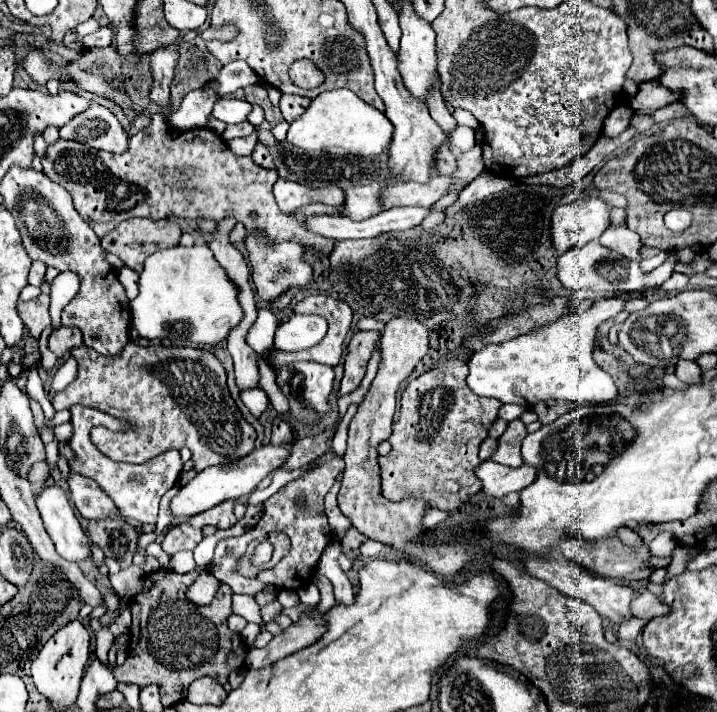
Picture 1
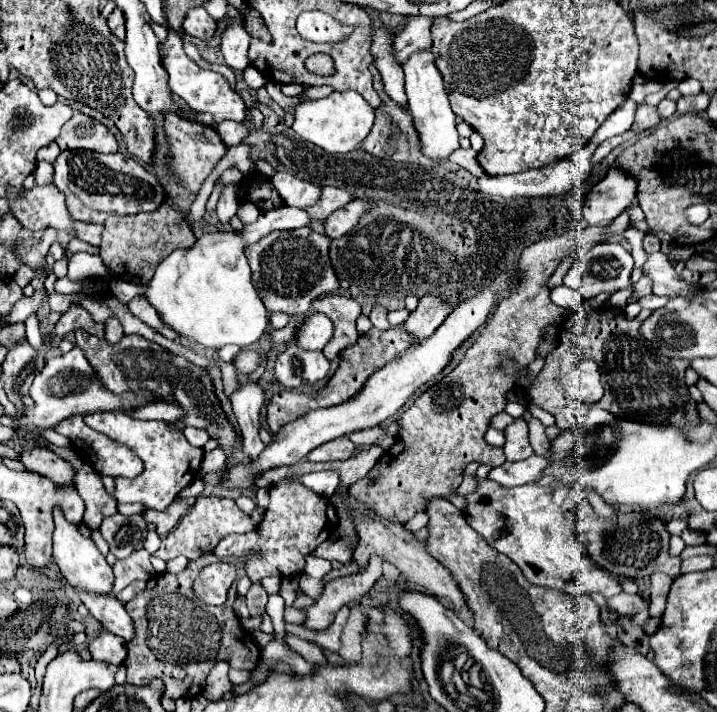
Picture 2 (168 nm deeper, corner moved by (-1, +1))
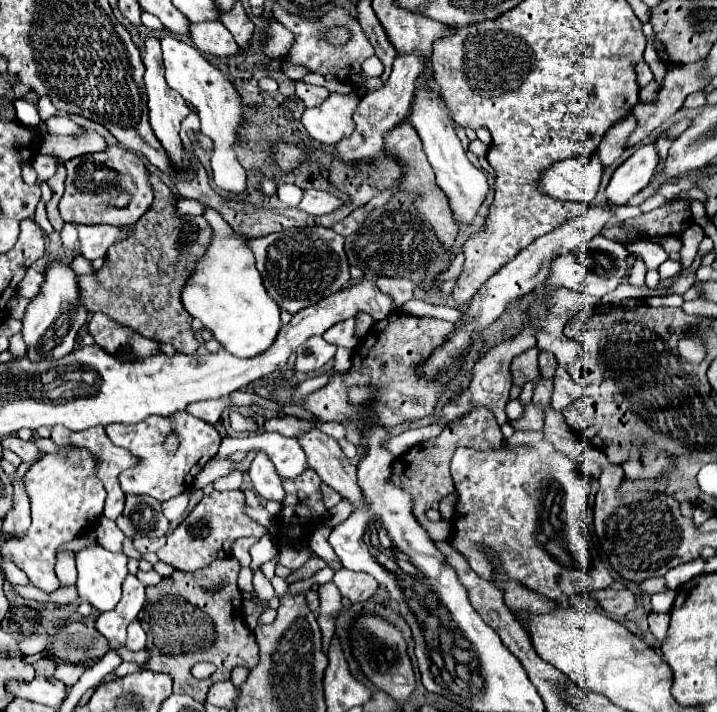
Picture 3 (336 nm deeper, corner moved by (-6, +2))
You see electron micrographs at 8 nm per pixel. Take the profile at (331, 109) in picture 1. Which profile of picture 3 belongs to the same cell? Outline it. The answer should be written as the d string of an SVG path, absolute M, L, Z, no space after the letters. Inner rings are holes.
M360 92L330 94L320 106L306 108L300 122L304 124L312 140L326 146L336 146L356 128L352 116L356 112L356 106L360 104L360 98Z

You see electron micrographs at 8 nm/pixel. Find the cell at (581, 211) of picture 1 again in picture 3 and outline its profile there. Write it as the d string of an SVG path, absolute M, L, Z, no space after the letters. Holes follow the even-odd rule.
M652 144L640 146L626 162L622 162L614 170L606 186L606 204L608 206L628 204L630 198L634 198L652 182L656 166L658 166L656 146Z

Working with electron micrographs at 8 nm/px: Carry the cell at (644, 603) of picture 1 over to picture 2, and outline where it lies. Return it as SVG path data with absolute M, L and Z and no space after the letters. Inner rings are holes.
M619 593L615 597L609 597L607 607L617 615L635 615L639 611L649 609L647 601L643 601L641 595L629 595L629 593Z

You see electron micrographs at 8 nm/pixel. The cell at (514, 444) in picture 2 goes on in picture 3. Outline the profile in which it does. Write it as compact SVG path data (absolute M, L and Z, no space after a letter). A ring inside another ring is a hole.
M528 404L528 406L524 408L524 414L522 414L518 420L512 420L510 426L512 426L514 430L538 432L538 430L542 430L542 426L544 426L544 414L542 414L542 410L536 408L534 404Z

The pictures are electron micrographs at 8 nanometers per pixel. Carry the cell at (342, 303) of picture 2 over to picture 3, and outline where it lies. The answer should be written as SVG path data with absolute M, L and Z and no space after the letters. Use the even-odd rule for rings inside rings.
M356 314L356 336L364 336L372 324L374 320L370 314Z

